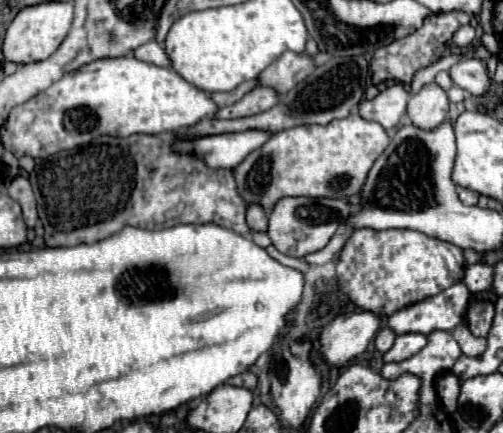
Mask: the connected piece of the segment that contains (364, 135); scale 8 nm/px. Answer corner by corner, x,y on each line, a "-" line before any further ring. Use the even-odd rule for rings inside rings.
360,114
332,120
326,126
310,124
282,130
234,168
238,194
246,204
260,204
266,212
272,212
274,204
286,196
350,198
362,190
374,160
386,146
386,130
380,124
362,120

